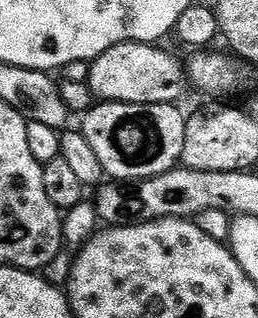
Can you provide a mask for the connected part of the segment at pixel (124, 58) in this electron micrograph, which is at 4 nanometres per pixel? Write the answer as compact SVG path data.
M115 44L91 61L86 87L100 102L118 104L170 104L179 101L186 84L186 68L156 44Z

